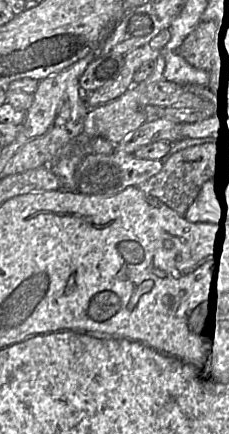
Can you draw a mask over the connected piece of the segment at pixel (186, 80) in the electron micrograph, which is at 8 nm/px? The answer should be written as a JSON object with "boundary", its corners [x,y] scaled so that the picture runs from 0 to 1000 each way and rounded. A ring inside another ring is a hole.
{"boundary":[[[703,113],[721,136],[707,184],[760,189],[795,200],[891,196],[913,184],[913,168],[830,152],[769,118]]]}

